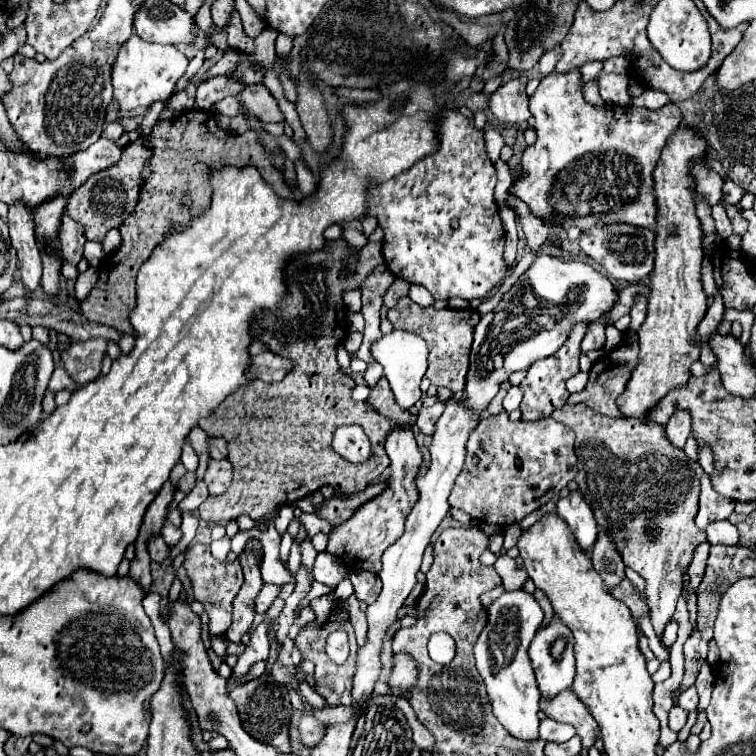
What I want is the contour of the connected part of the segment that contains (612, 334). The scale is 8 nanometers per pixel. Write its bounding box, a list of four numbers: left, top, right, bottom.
[605,326,621,352]

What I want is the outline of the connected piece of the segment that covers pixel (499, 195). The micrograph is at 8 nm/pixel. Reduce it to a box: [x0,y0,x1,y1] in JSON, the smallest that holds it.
[495,160,513,210]

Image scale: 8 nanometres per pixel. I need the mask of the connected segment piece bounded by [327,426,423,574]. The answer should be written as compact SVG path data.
M393 426L393 432L389 434L387 442L385 442L385 450L387 456L391 458L391 474L387 480L387 488L377 494L375 498L371 498L369 502L361 504L349 520L341 522L339 526L335 526L329 532L329 544L327 544L327 552L341 558L343 564L349 570L355 572L375 572L379 574L379 566L381 566L381 556L383 552L403 534L405 528L405 520L409 516L409 512L413 510L415 502L419 500L419 490L417 490L417 474L419 468L423 464L423 454L413 438L411 430L399 430L399 426Z

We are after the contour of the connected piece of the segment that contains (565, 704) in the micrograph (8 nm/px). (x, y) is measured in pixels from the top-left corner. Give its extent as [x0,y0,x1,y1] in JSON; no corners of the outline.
[539,688,597,748]

